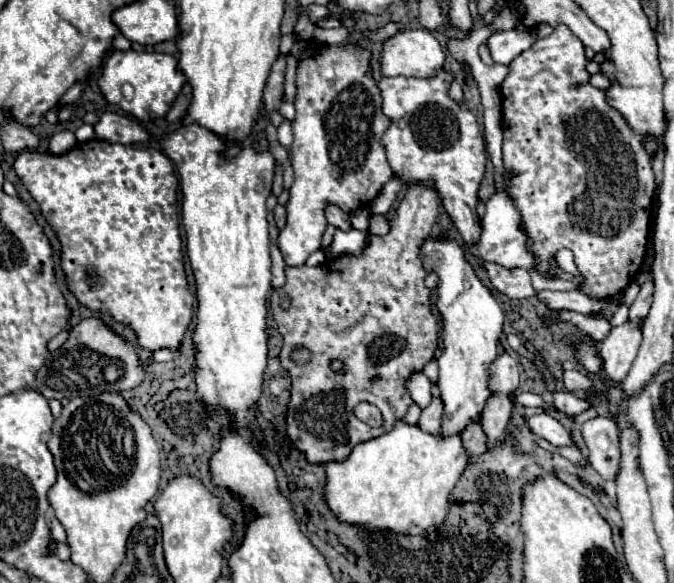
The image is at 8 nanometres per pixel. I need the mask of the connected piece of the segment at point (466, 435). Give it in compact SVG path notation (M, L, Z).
M481 419L471 421L471 423L463 429L461 439L463 439L463 443L465 443L465 447L467 447L467 451L469 451L471 457L473 457L473 455L481 455L481 453L487 449L487 435L485 435L485 431L483 431L483 427L481 427Z

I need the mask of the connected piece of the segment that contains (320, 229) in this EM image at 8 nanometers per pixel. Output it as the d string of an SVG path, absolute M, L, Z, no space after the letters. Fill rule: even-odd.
M307 41L313 49L313 55L305 57L305 59L299 59L297 63L297 77L295 77L295 83L297 83L297 95L295 95L295 119L293 119L293 147L291 147L291 161L293 161L293 169L295 169L295 183L291 185L289 193L291 193L291 199L287 203L287 225L285 229L281 231L279 235L279 249L283 251L283 257L285 257L285 263L287 265L303 265L311 253L315 253L317 249L321 249L321 239L323 239L323 233L325 233L325 227L327 227L327 219L325 219L325 207L329 203L333 205L339 205L343 211L355 211L359 207L369 207L369 203L379 195L381 187L393 177L393 171L387 163L387 155L385 155L385 147L381 145L381 137L383 133L387 131L387 127L391 125L391 121L387 119L387 115L383 115L381 111L381 91L377 87L377 81L373 79L371 75L371 51L363 45L357 45L357 43L341 43L341 45L321 45L321 43L315 43L315 41Z

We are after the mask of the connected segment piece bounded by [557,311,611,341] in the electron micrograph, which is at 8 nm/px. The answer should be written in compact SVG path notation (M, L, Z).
M557 311L557 317L563 319L563 321L571 321L571 325L589 333L595 341L603 341L611 331L609 321L605 321L605 319L585 317L585 315L579 315L579 313L573 313L573 311Z

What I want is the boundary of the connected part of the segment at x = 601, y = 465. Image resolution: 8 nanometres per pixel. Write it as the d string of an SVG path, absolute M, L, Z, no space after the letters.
M597 417L583 423L583 439L589 449L589 459L593 469L605 479L615 481L619 473L619 431L615 423L607 417Z

